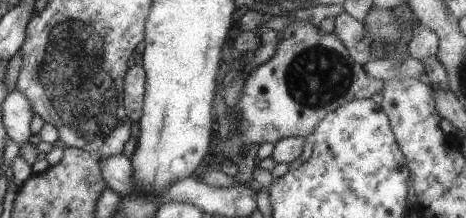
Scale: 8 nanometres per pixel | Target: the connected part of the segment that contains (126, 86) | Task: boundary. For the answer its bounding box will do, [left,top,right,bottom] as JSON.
[123,64,145,122]

